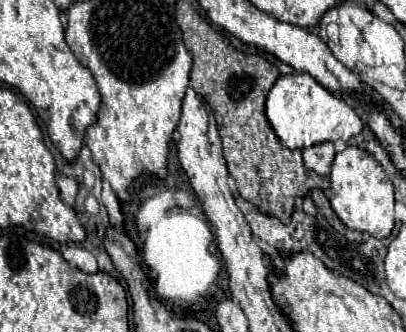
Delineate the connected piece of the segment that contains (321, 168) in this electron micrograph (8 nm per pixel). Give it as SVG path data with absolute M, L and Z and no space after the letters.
M318 143L318 145L312 145L312 147L306 147L302 151L302 157L304 157L304 165L306 169L312 169L316 171L318 175L328 175L330 173L330 165L334 161L334 145L332 143Z

